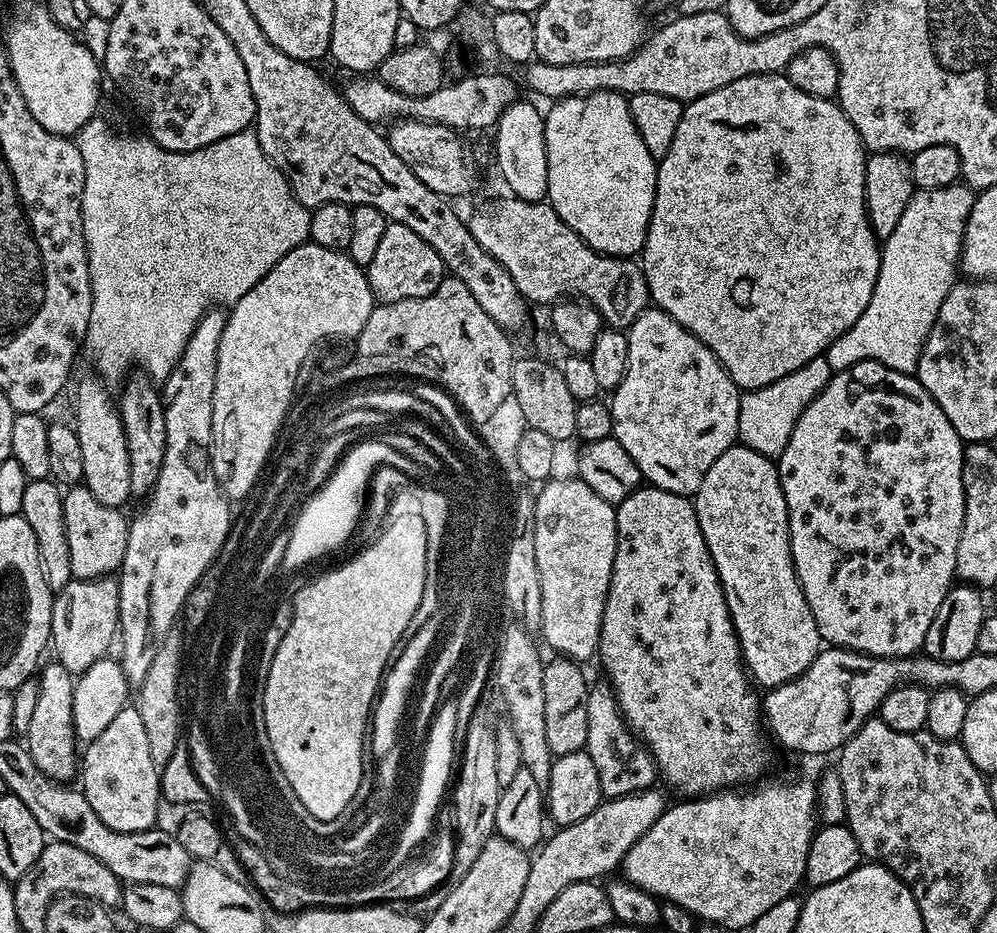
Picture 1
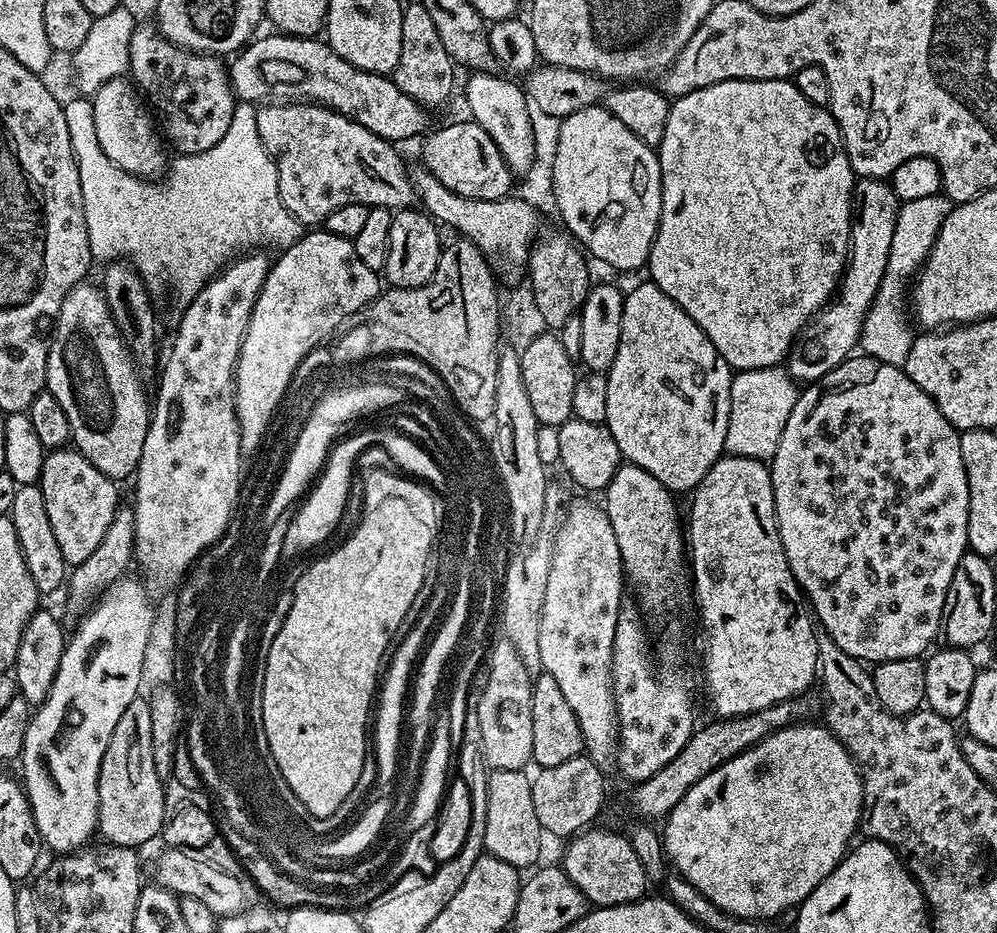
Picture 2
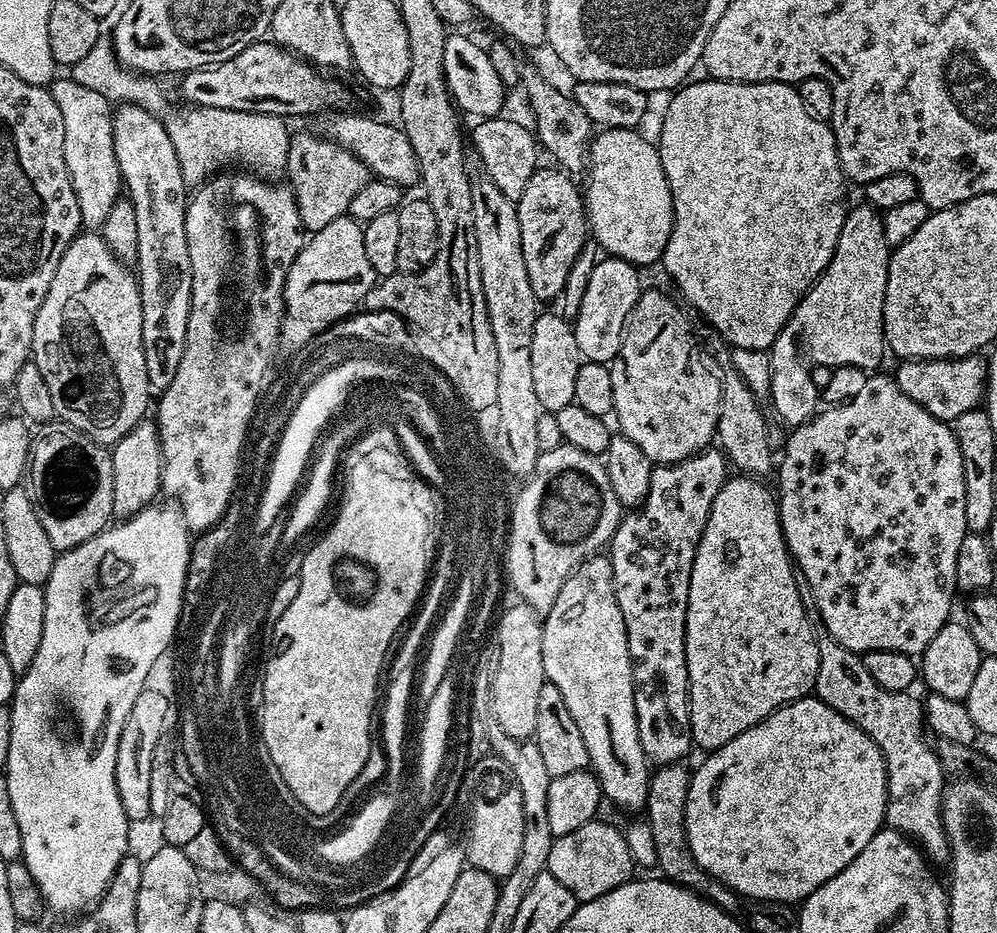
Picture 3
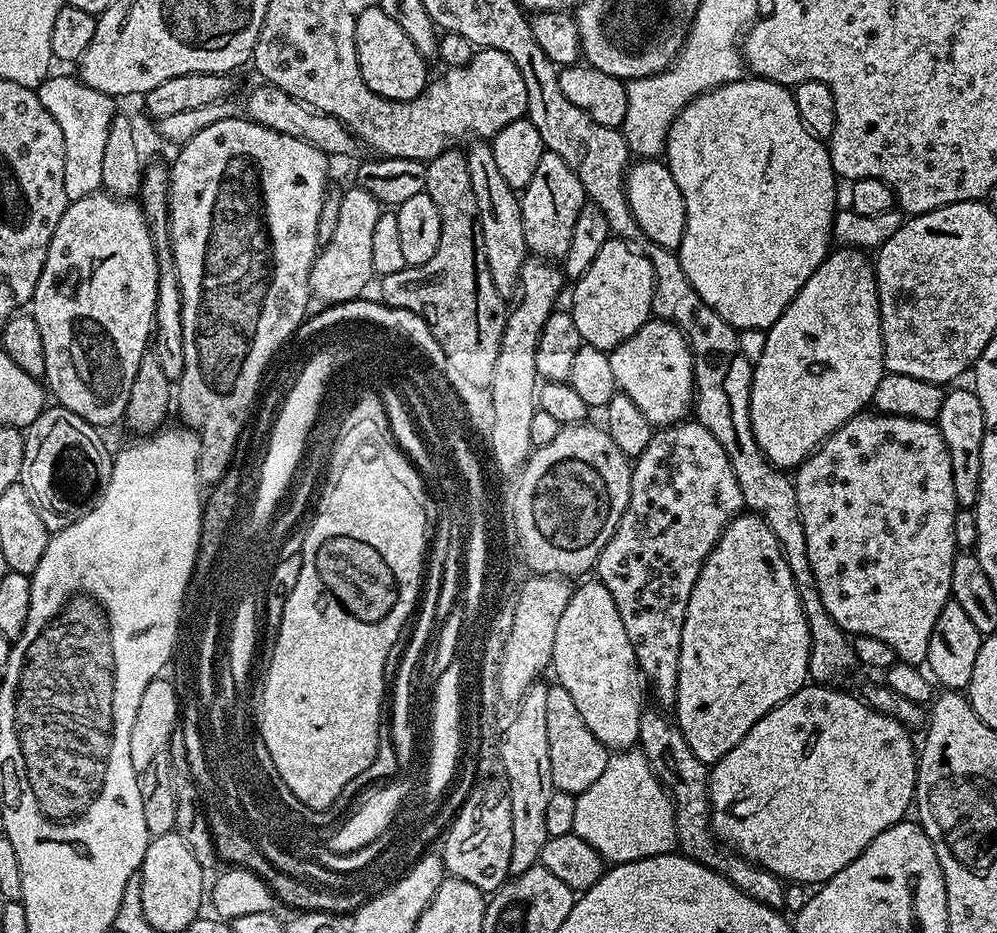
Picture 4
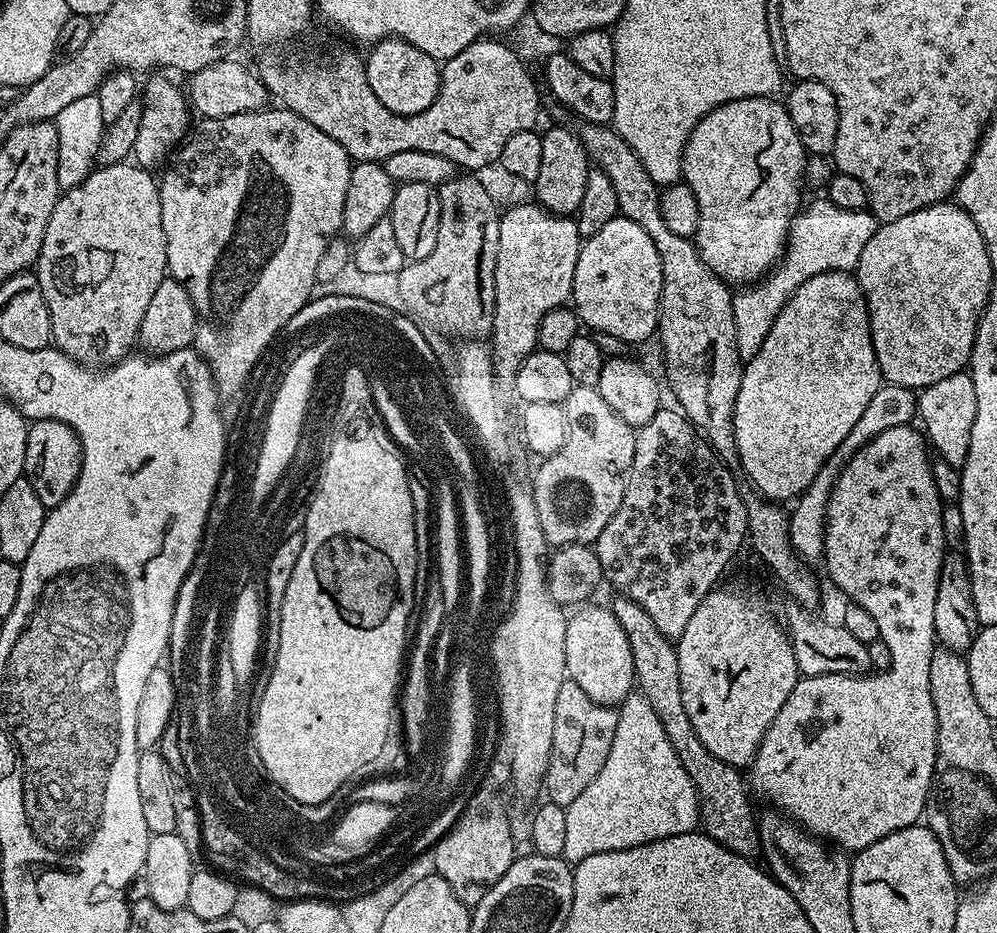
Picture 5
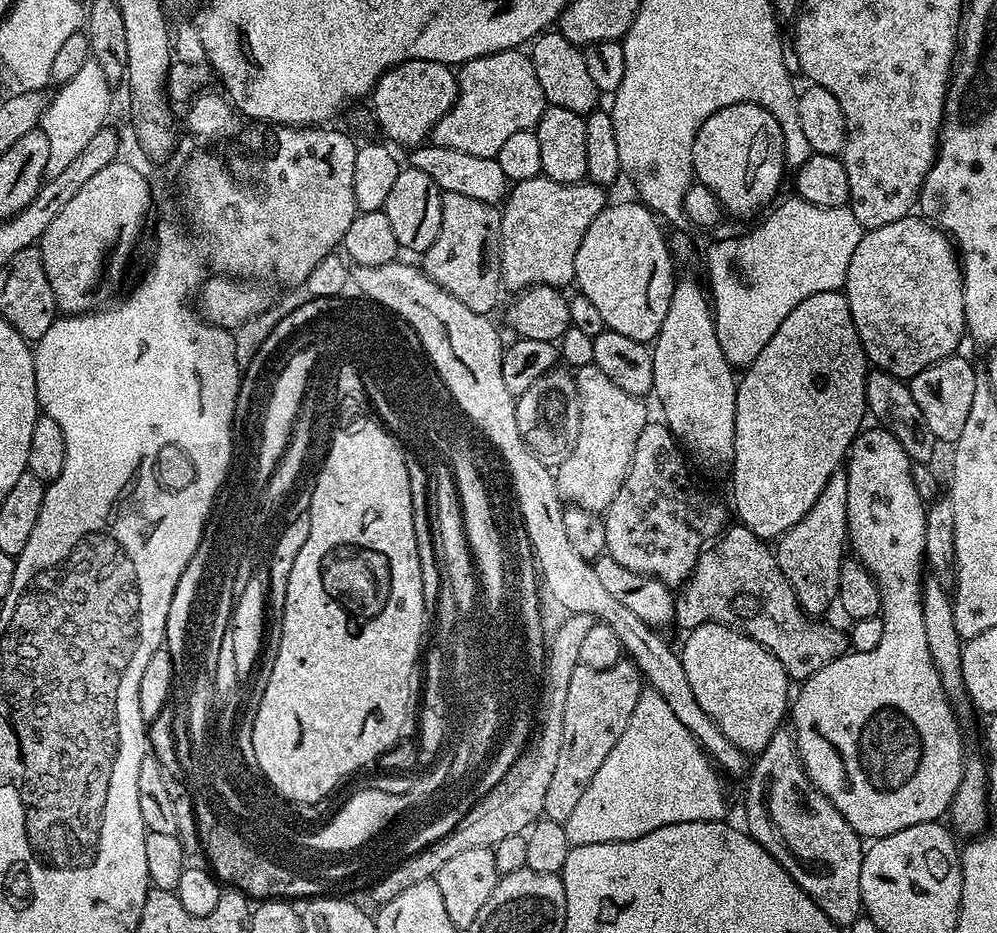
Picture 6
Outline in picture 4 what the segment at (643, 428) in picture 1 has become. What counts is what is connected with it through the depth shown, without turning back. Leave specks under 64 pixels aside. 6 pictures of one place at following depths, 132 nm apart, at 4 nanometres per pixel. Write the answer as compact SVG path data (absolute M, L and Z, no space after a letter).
M649 319L626 342L613 348L609 356L619 391L638 406L652 425L667 427L687 417L695 391L692 349L676 325Z

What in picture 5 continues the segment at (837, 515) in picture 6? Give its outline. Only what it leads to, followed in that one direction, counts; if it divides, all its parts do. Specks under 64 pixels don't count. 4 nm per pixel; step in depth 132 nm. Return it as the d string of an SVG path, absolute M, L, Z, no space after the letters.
M887 382L881 383L880 389L874 394L874 398L870 398L866 410L862 410L862 418L858 418L858 422L854 422L854 430L850 430L850 434L836 447L833 454L812 479L811 486L805 488L793 503L793 506L795 506L793 509L791 508L789 513L788 529L790 530L792 548L795 549L797 555L808 560L811 560L810 558L814 556L818 558L823 555L824 520L829 494L833 485L836 484L840 472L848 464L849 459L862 446L868 444L878 434L882 434L882 431L890 430L899 424L911 425L913 423L912 419L915 421L917 416L918 396L913 389L903 388L897 384Z

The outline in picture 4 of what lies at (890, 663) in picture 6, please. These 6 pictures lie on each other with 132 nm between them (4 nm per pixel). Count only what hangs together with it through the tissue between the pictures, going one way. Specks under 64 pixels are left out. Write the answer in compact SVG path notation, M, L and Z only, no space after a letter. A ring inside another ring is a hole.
M875 410L859 412L838 430L834 430L834 434L827 436L820 447L802 461L800 467L795 469L794 483L802 526L806 530L806 554L810 558L810 570L814 570L814 582L818 582L818 594L822 594L822 606L828 608L828 613L841 626L847 625L848 615L852 612L854 623L876 624L874 634L880 640L908 640L909 646L920 655L920 658L927 657L928 639L934 630L934 622L952 595L951 567L954 566L958 553L954 534L958 509L954 498L954 470L950 466L950 454L946 450L946 442L940 429L935 423L926 420L888 416L885 412ZM805 686L799 688L790 698L786 698L776 708L771 708L730 750L717 764L711 765L708 774L708 800L712 803L712 831L721 845L727 846L731 851L737 852L751 864L757 864L768 872L779 876L781 881L793 880L796 884L812 884L819 886L825 880L834 878L838 870L850 866L882 830L899 824L909 815L916 799L916 762L918 748L912 740L913 733L907 732L894 718L890 718L884 712L876 712L868 704L865 704L859 695L851 696L848 692L836 692L832 686Z

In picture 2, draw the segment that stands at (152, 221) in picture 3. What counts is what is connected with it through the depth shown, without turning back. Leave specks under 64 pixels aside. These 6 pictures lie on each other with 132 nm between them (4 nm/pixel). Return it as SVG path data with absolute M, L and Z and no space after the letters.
M129 77L114 78L91 95L90 101L93 106L94 130L103 153L116 166L133 176L157 177L155 175L165 169L168 157L164 152L165 145L156 131L149 105L139 88Z

